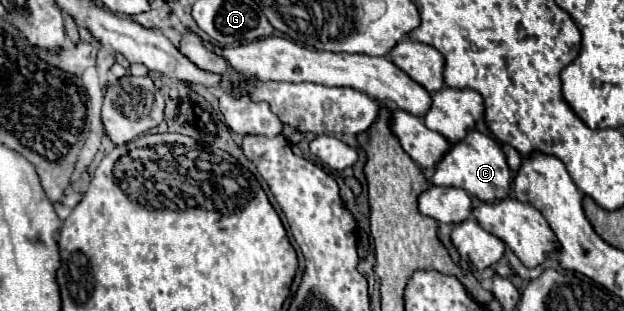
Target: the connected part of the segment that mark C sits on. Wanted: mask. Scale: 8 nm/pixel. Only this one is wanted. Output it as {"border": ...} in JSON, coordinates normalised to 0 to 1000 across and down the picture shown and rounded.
{"border":[[[752,415],[745,447],[726,460],[720,486],[707,505],[707,518],[697,531],[688,582],[694,595],[710,595],[710,601],[739,601],[752,627],[771,640],[771,646],[803,646],[816,627],[816,588],[819,588],[819,550],[809,518],[809,492],[800,473],[800,460],[761,415]]]}

